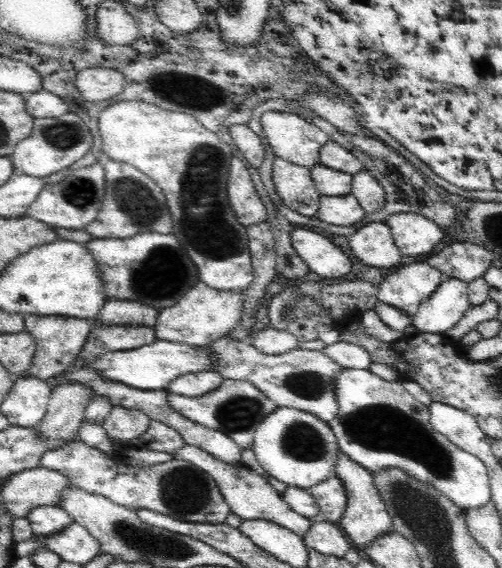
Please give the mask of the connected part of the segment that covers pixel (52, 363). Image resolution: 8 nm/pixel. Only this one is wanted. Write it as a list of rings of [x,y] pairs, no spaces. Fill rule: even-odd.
[[[27,314],[24,316],[25,330],[28,331],[36,342],[35,356],[27,377],[37,377],[48,382],[48,379],[63,372],[79,354],[88,331],[93,326],[93,321],[75,317],[59,317],[57,315],[41,317],[41,315]]]

